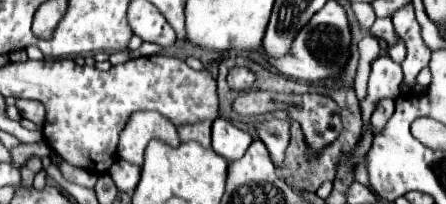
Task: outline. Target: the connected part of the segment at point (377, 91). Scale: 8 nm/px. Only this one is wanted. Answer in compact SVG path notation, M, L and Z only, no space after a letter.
M388 55L372 61L368 95L364 101L360 101L364 129L366 129L366 123L374 111L376 99L384 99L384 97L396 99L400 95L400 83L402 83L402 67L396 61L392 61Z

